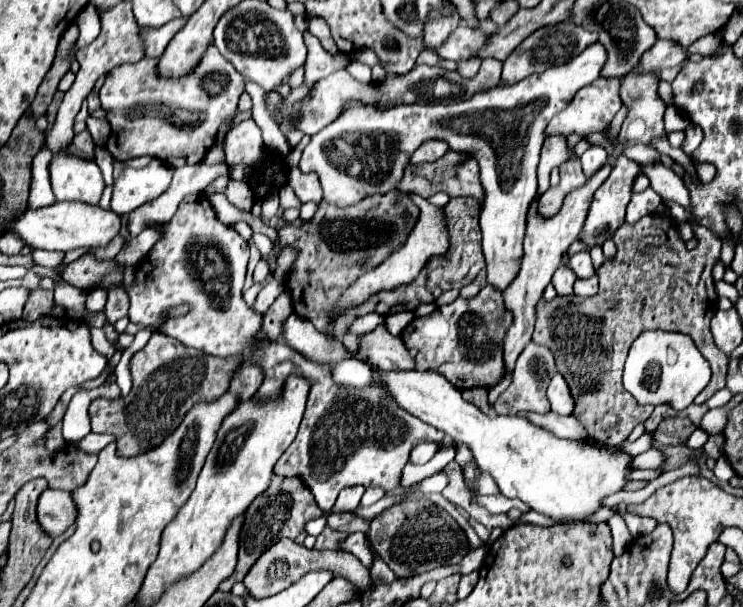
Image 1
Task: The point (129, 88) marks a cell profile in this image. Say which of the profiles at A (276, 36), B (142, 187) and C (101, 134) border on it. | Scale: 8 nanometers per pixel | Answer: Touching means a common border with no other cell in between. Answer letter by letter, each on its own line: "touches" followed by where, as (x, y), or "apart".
A: touches (220, 52)
B: touches (164, 162)
C: touches (110, 130)

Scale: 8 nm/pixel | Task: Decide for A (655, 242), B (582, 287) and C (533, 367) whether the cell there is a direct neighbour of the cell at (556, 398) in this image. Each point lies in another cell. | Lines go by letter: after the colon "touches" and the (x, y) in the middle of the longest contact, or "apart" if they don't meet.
A: touches (569, 390)
B: apart
C: touches (546, 390)

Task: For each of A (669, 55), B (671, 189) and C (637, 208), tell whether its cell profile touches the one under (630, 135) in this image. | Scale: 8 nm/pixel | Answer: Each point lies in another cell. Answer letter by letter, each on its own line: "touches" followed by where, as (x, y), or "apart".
A: touches (647, 69)
B: apart
C: apart

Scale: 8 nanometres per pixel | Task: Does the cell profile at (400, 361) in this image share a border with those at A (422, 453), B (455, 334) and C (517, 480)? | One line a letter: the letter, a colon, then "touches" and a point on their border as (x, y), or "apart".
A: apart
B: touches (404, 343)
C: touches (395, 370)

